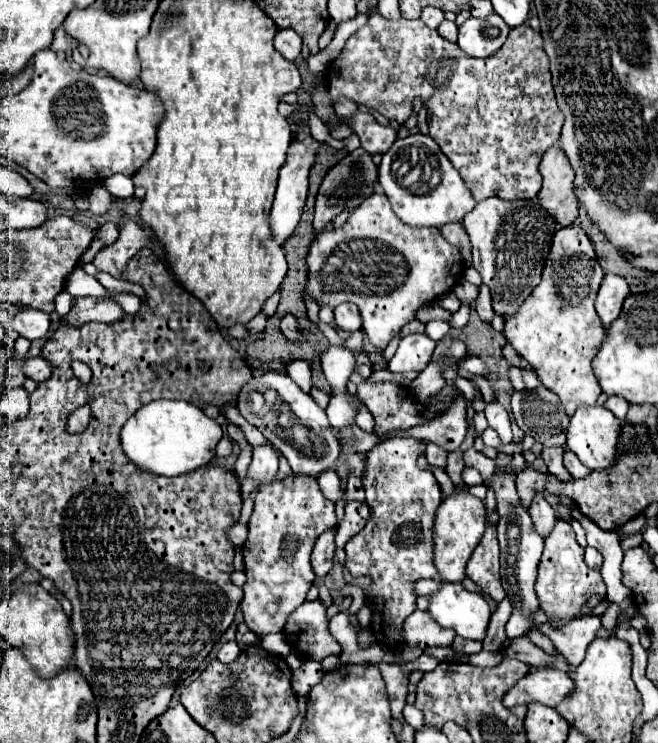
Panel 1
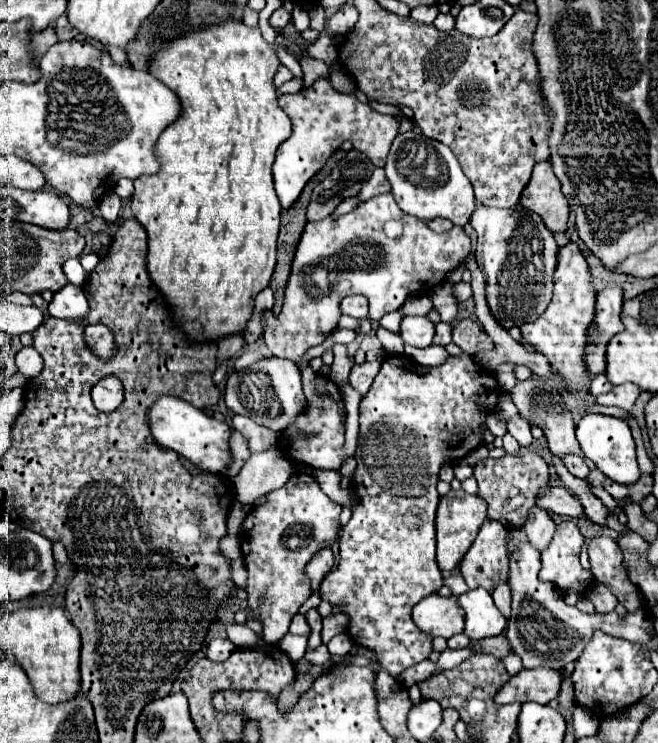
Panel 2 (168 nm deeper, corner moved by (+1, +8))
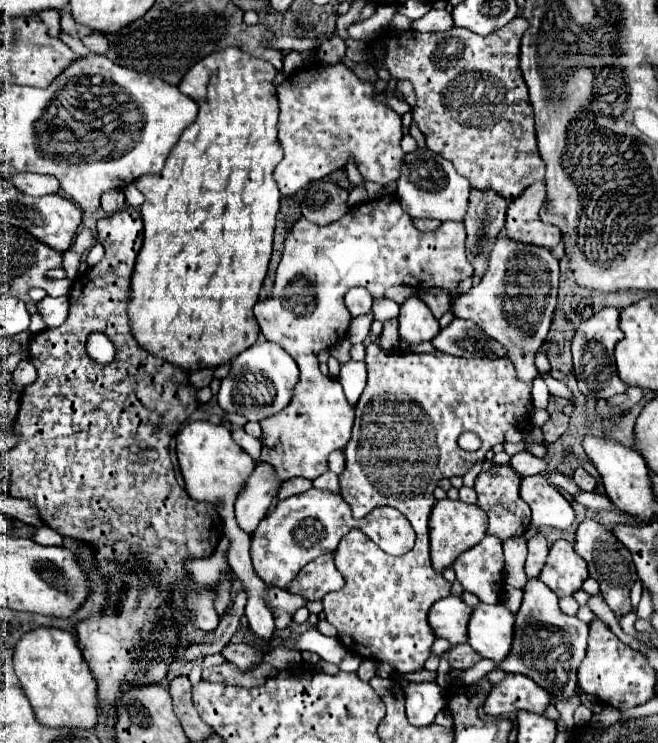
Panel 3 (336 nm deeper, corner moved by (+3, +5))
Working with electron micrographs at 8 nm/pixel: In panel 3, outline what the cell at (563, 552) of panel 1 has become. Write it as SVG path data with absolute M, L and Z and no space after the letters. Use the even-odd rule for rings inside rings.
M555 541L549 549L547 563L539 575L539 579L557 595L573 595L581 589L583 581L589 577L587 563L575 553L569 541Z

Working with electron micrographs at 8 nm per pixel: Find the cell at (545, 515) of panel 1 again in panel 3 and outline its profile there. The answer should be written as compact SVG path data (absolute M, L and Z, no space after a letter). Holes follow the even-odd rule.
M539 533L535 535L533 539L529 539L529 555L527 555L527 563L525 563L525 575L527 577L539 577L543 565L545 565L545 559L547 559L547 541L545 537Z

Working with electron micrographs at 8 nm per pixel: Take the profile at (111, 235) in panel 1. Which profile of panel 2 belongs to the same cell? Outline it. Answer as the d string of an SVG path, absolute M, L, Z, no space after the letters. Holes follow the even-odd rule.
M109 192L101 198L99 202L99 210L101 210L101 216L105 218L107 224L113 224L119 216L119 208L121 208L121 198L115 194L115 192Z

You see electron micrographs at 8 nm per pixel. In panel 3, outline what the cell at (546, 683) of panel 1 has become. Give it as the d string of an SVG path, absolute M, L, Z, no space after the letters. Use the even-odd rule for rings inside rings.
M505 675L501 683L493 685L483 707L487 715L497 717L521 709L531 713L543 713L549 703L551 703L551 695L529 677Z

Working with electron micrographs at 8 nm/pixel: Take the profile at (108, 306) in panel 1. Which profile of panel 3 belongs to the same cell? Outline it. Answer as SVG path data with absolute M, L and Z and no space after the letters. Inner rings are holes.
M47 295L45 299L41 299L37 303L37 311L43 317L45 325L49 329L59 327L65 319L67 319L67 311L69 311L69 299L67 297L51 297Z

